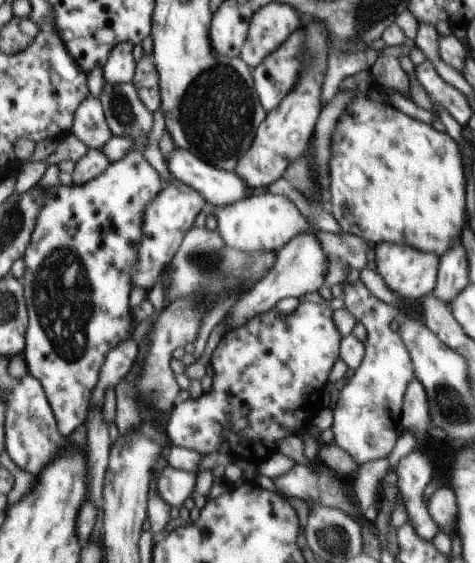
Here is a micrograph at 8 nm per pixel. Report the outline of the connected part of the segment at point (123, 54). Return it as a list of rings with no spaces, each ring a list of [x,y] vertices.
[[[121,41],[111,51],[111,55],[103,67],[104,79],[115,84],[132,83],[136,66],[133,45],[127,41]]]

